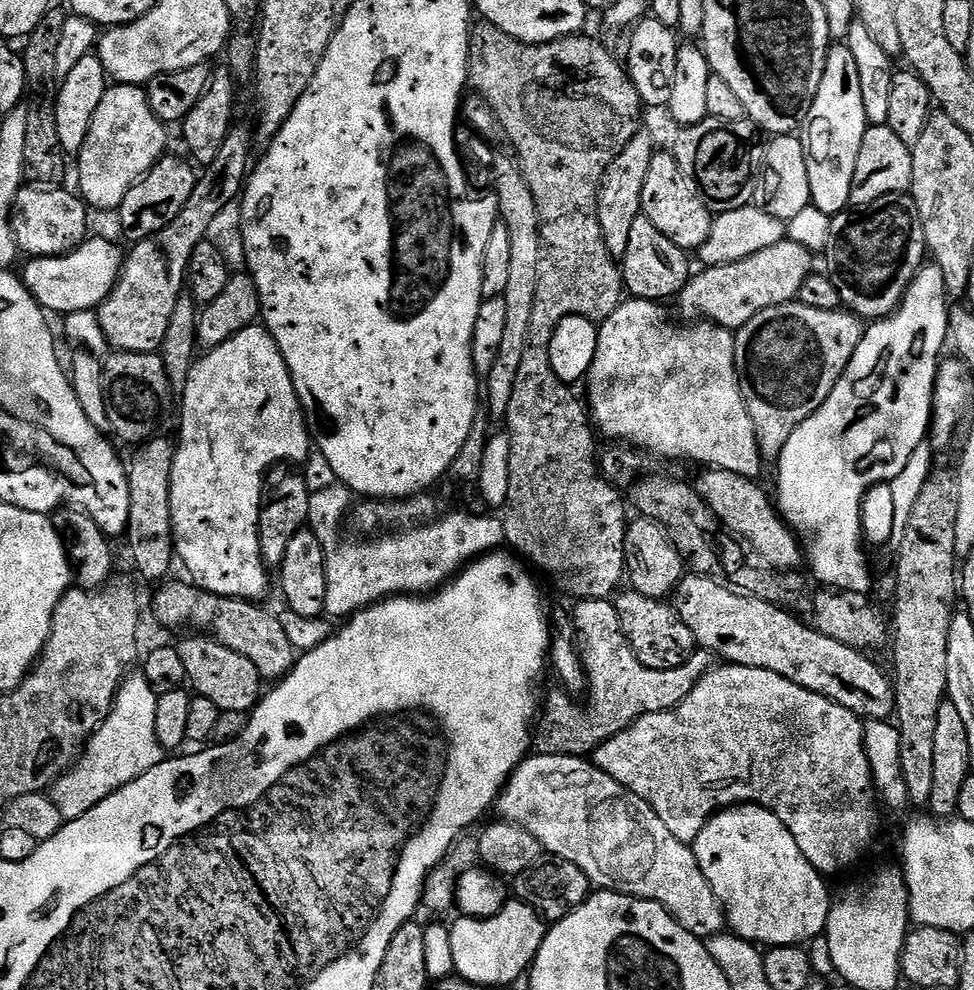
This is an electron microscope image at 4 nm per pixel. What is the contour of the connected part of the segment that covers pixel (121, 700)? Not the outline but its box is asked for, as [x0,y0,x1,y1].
[50,671,166,822]

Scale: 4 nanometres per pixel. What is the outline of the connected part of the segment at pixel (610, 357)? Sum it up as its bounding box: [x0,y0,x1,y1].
[586,299,762,477]

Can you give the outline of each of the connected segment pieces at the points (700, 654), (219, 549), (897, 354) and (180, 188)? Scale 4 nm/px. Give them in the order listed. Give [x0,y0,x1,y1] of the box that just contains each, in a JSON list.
[[534,599,714,757],[170,326,310,602],[776,263,950,594],[118,154,198,242]]

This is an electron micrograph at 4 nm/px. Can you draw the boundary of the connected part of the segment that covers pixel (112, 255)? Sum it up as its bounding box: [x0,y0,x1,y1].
[22,236,125,314]

